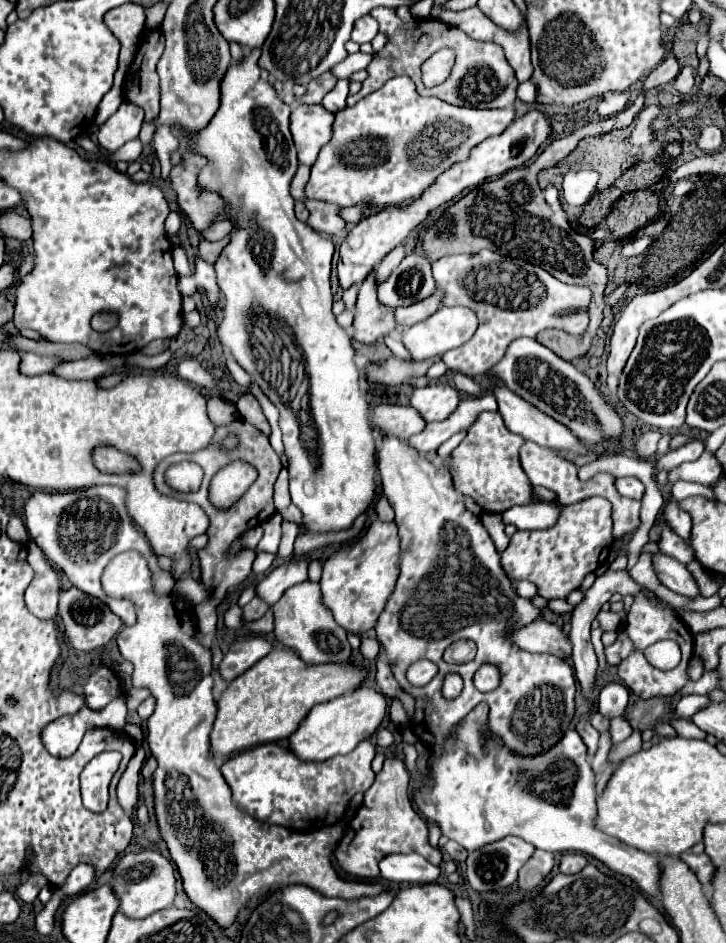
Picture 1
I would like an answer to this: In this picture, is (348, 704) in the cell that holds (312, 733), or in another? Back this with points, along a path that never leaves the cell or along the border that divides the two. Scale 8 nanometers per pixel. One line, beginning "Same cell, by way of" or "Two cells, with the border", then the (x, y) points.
Same cell, by way of (328, 713)

